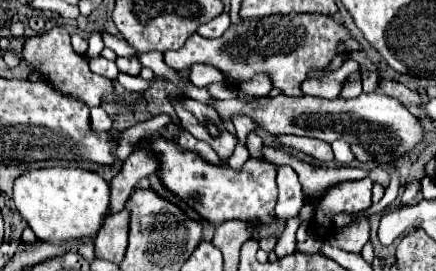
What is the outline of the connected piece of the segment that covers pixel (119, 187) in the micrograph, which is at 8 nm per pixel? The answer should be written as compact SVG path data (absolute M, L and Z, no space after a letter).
M141 143L129 157L127 161L123 163L121 171L111 179L109 187L111 187L111 203L109 203L109 211L107 215L111 213L117 213L125 207L125 201L129 199L133 187L147 175L155 173L159 169L159 159L157 159L157 153L153 153L151 145Z

